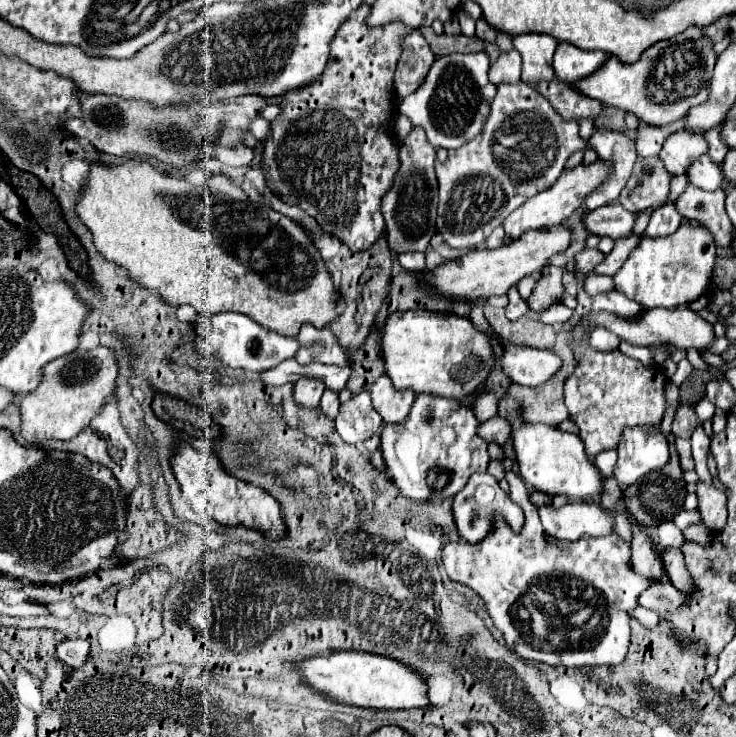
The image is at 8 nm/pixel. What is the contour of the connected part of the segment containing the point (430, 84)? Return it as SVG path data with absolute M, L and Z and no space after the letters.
M449 54L435 60L425 82L407 98L403 98L399 112L405 114L413 126L421 126L427 132L427 140L435 148L455 150L473 140L489 116L489 102L495 98L497 86L487 80L489 56L477 54Z

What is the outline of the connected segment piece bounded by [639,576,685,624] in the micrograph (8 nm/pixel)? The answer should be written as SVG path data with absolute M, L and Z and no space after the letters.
M663 576L663 580L653 580L651 588L639 596L639 604L653 610L659 614L661 622L669 624L669 614L685 604L685 596L671 584L667 576Z

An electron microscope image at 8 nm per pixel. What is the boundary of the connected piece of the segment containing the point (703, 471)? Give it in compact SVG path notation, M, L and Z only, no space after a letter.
M698 424L691 437L692 454L695 462L695 471L699 481L712 484L712 478L707 466L707 454L710 446L710 439L704 432L703 424Z

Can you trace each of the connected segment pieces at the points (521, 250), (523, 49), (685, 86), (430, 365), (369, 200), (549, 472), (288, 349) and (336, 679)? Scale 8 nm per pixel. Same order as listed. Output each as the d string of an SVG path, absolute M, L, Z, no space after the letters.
M565 226L529 230L521 238L497 250L487 250L479 246L457 260L443 262L441 266L431 270L433 278L427 280L427 284L431 284L435 292L439 292L441 296L453 300L477 300L477 298L489 298L493 294L507 294L507 290L517 286L517 282L523 276L539 272L553 256L567 252L569 246L571 246L571 230Z
M521 34L513 38L513 46L523 58L521 82L535 86L539 82L555 80L553 54L557 44L559 42L553 36L543 34Z
M687 28L687 32L681 32L679 36L653 44L635 64L623 64L617 56L609 56L603 68L593 76L579 80L577 88L585 96L595 98L605 106L631 112L651 126L665 126L707 100L715 60L717 52L713 50L713 40L707 38L701 28Z
M429 310L391 314L381 334L381 354L395 390L411 388L415 394L429 392L451 400L475 396L495 370L495 356L485 332L475 328L469 318Z
M361 4L361 6L359 6L355 12L351 12L351 16L341 24L339 32L335 34L335 40L331 40L331 56L329 56L327 68L325 68L323 74L319 76L319 80L311 82L307 88L291 90L291 92L287 92L287 94L283 96L283 100L281 100L281 104L279 104L279 106L281 106L281 114L279 114L277 120L271 122L271 132L269 132L269 138L267 138L267 142L265 142L263 160L261 160L261 164L263 164L263 176L265 176L265 180L267 180L267 186L271 188L271 192L273 192L279 200L283 200L283 202L287 202L287 204L291 204L291 206L299 206L303 212L307 212L309 216L313 216L313 218L321 224L321 228L325 230L325 234L339 238L343 244L347 244L347 246L349 246L351 250L355 250L355 252L367 250L367 248L381 236L381 232L383 232L383 228L385 228L383 214L381 214L381 198L383 198L383 194L391 188L393 176L395 176L395 172L397 172L397 168L399 168L399 156L397 156L399 144L397 144L397 140L395 140L393 136L389 136L389 134L385 132L385 122L397 112L395 90L393 90L393 72L395 72L395 62L397 62L397 58L399 58L401 54L401 40L408 35L407 30L401 22L388 24L385 26L385 30L383 30L383 28L369 28L369 26L365 24L365 18L369 16L369 12L371 12L371 6Z
M521 424L511 434L513 446L517 452L519 476L525 484L531 484L535 490L547 494L549 498L565 496L569 500L595 498L603 492L605 478L599 468L587 458L583 450L583 440L575 434L561 432L559 428L551 428L545 424Z
M221 312L221 314L207 314L199 316L197 326L197 350L205 356L207 354L207 342L211 346L211 352L219 356L227 366L241 368L245 372L265 372L267 368L275 368L275 364L281 364L281 360L293 360L299 352L299 342L295 338L285 338L275 334L273 330L267 330L253 322L251 318L235 312Z
M333 652L303 660L297 668L309 686L349 706L377 710L427 710L427 704L431 704L427 680L409 666L385 656L367 652Z

